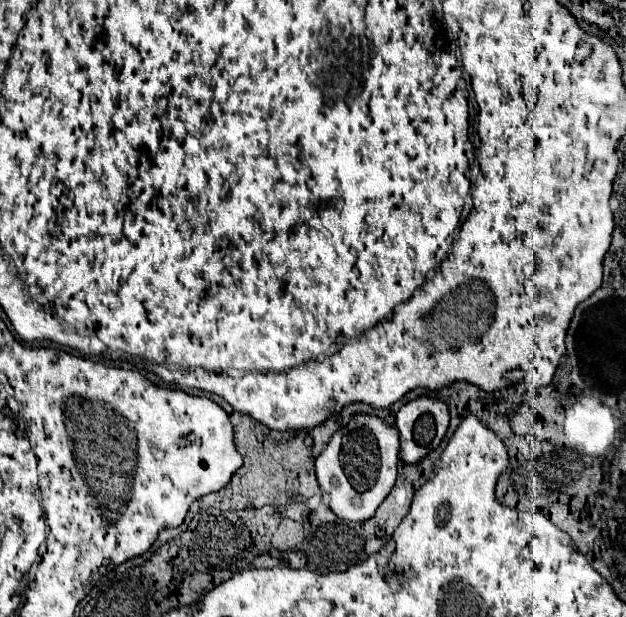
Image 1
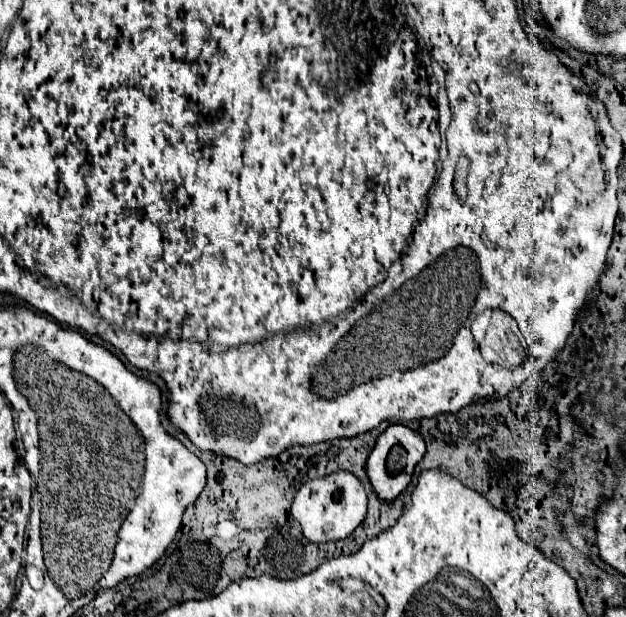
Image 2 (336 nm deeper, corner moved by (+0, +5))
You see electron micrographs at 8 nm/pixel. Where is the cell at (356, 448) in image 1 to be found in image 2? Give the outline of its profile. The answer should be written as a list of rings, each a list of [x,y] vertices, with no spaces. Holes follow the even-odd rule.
[[[334,471],[318,481],[306,481],[292,503],[292,517],[300,523],[304,535],[312,543],[328,543],[346,539],[366,517],[368,491],[366,485],[350,471]]]

